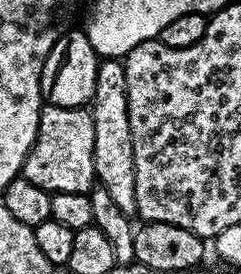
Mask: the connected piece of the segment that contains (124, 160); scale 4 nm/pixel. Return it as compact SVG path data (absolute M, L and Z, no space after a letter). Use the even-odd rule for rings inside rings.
M107 58L98 65L97 75L95 76L95 92L91 103L91 113L93 115L93 123L95 124L95 152L93 159L95 160L95 178L99 183L100 189L107 192L107 196L111 196L111 200L115 200L115 204L119 204L119 208L124 214L136 215L137 205L135 204L135 156L133 155L133 137L131 136L131 124L129 123L129 113L127 112L127 76L125 75L124 61Z

